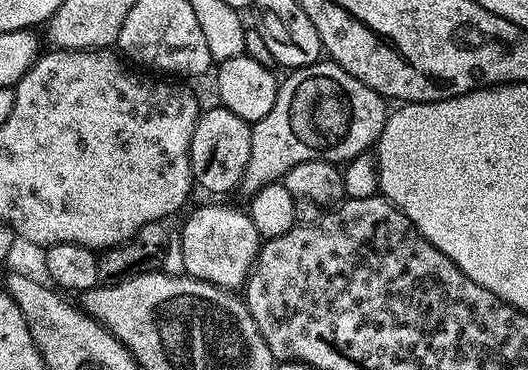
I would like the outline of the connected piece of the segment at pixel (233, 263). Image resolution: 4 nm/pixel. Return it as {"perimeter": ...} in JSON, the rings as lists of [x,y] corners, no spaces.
{"perimeter":[[[202,205],[182,225],[182,239],[185,276],[194,277],[197,281],[207,281],[209,285],[218,285],[222,289],[238,291],[246,284],[246,278],[258,259],[260,238],[256,227],[252,227],[249,212],[229,209],[226,205]]]}

